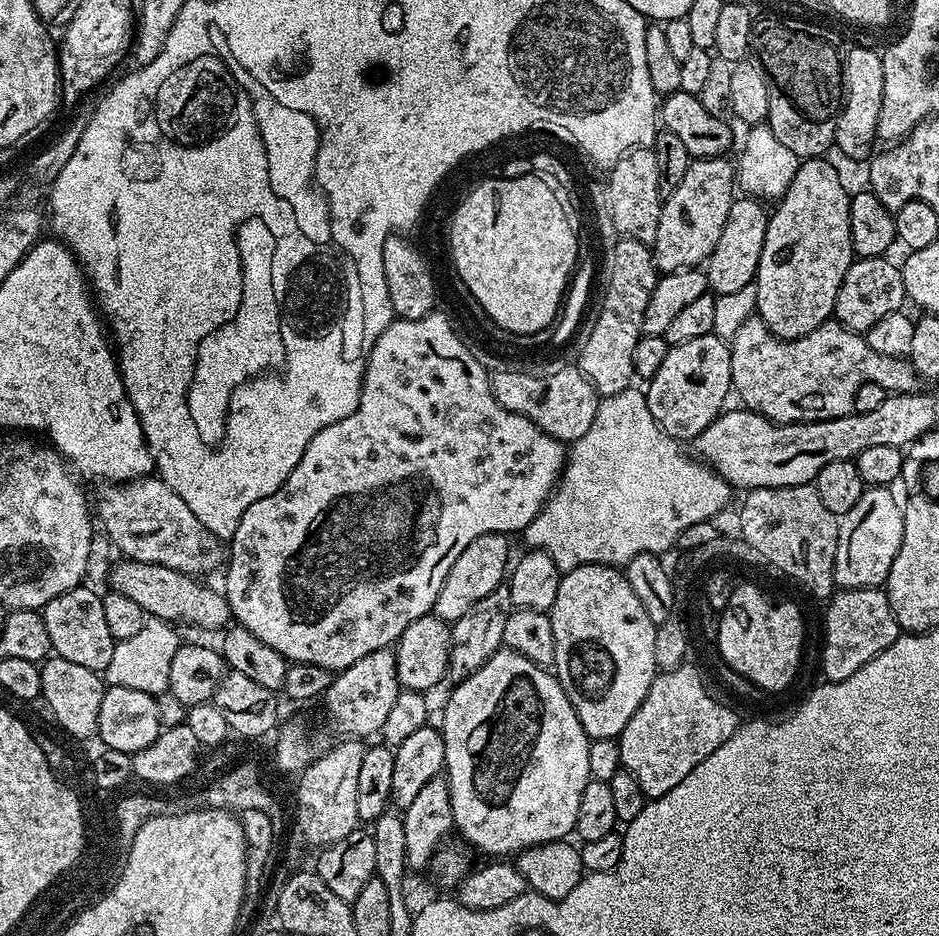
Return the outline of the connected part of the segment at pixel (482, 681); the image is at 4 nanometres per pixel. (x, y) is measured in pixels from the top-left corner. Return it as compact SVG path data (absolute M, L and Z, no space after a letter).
M501 647L477 672L451 691L444 708L442 735L455 831L460 831L488 858L508 858L539 844L565 839L567 832L575 829L578 802L590 779L590 741L560 681L547 667Z

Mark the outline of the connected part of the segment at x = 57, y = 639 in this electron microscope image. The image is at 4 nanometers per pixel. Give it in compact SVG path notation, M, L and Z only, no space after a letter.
M81 586L66 590L66 594L58 594L42 609L46 622L46 634L50 634L52 652L66 658L66 662L74 662L77 666L86 666L86 670L107 673L110 658L114 658L116 639L110 634L102 611L102 595L99 591Z

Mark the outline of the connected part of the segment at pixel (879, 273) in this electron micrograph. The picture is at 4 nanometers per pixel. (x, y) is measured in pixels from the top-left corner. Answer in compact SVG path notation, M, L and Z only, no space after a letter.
M861 256L853 259L846 270L846 278L842 278L842 286L838 286L838 294L834 302L834 320L843 324L851 332L865 334L876 322L904 308L904 279L897 265L891 264L891 259L875 256Z

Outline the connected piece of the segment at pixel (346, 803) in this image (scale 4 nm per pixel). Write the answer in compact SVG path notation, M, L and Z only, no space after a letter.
M356 738L341 739L341 744L333 746L313 759L312 765L299 773L296 784L296 820L298 831L309 845L323 846L346 838L346 834L358 828L358 773L362 767L365 745Z

